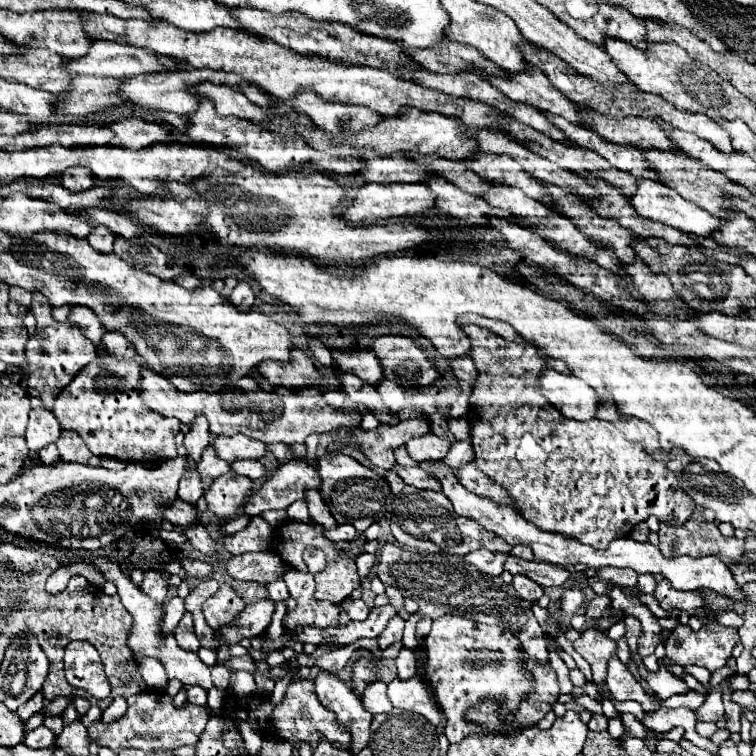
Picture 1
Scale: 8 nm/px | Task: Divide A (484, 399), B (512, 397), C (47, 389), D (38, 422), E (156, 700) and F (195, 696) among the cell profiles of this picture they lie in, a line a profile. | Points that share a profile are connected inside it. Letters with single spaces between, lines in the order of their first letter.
A B
C
D
E
F

